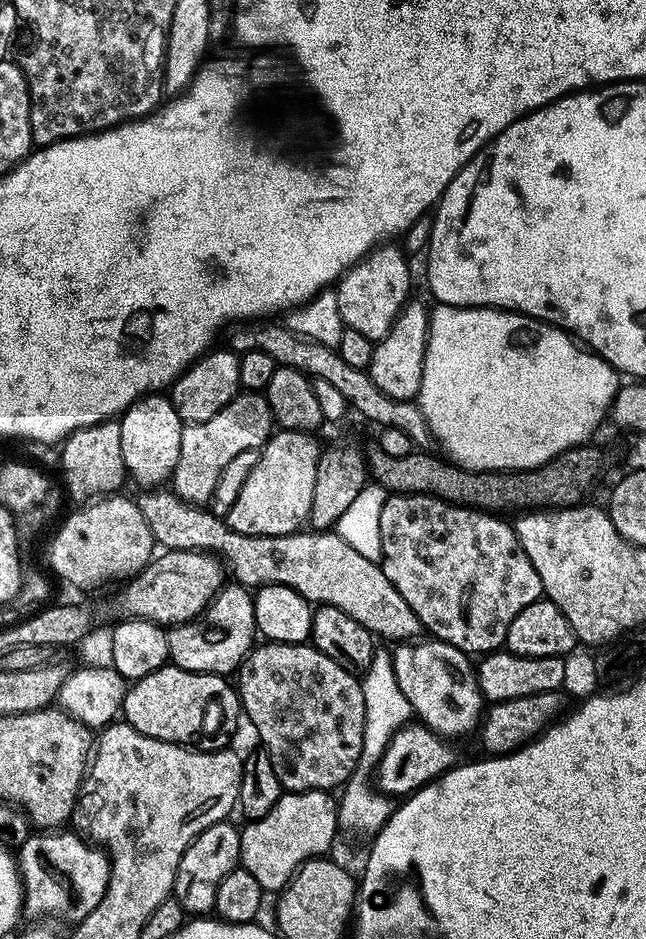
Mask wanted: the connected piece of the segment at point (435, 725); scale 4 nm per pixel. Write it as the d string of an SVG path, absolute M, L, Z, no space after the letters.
M435 638L428 639L428 642L404 642L397 645L393 649L393 662L395 666L395 677L398 680L399 689L402 690L402 694L406 695L406 700L410 702L413 713L419 718L419 721L424 724L425 727L431 729L432 732L438 733L445 739L459 740L470 733L472 735L479 729L481 722L483 721L484 713L486 710L486 701L484 696L481 694L479 673L475 668L474 664L471 664L471 657L460 650L457 647L450 646L449 643L443 643L441 640Z

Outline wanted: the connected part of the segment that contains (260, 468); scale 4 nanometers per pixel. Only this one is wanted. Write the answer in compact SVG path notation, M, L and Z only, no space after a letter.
M283 430L273 435L260 452L258 466L250 473L238 502L234 502L234 510L226 517L231 531L247 536L294 536L309 523L322 455L316 438L306 432Z

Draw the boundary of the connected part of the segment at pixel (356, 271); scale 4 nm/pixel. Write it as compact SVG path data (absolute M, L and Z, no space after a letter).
M381 246L371 252L361 264L354 265L346 273L335 289L345 329L358 330L358 334L363 334L373 342L386 339L396 320L413 299L409 257L403 247L392 247L396 246Z

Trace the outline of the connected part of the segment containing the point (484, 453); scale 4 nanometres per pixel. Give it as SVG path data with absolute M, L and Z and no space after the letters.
M440 306L432 312L432 325L426 350L426 370L422 378L418 405L432 429L435 443L437 445L440 443L449 452L447 455L459 467L477 472L521 472L541 468L546 466L546 462L570 450L585 447L591 441L588 439L599 430L600 423L609 419L612 404L616 401L616 396L622 387L622 380L619 379L621 380L621 377L616 369L611 368L602 357L585 350L573 337L560 328L554 327L553 324L543 324L540 320L531 320L529 316L521 316L518 312L505 312L494 308L445 308Z

